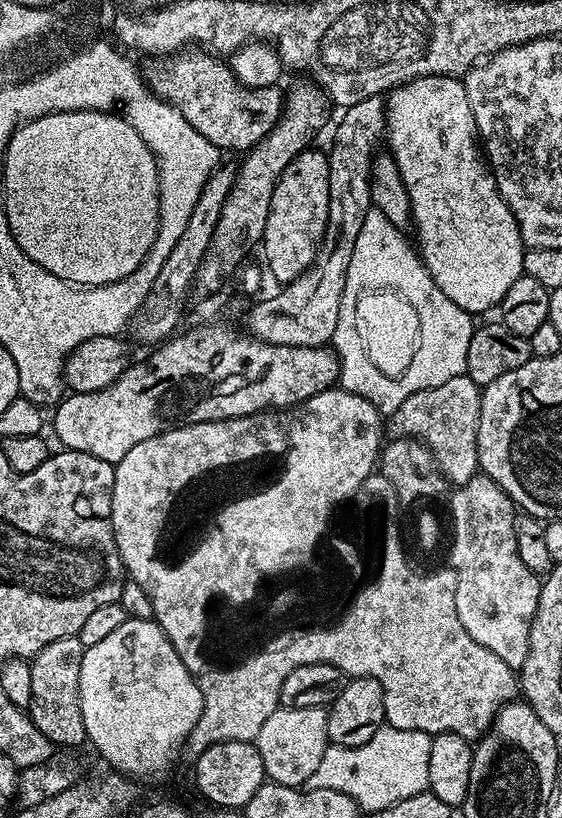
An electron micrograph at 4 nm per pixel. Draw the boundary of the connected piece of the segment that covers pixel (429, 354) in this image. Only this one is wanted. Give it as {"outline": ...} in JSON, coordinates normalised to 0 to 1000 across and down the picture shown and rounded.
{"outline":[[[667,257],[655,258],[651,271],[644,271],[644,286],[637,286],[637,296],[630,296],[630,311],[619,326],[621,339],[633,340],[667,328],[705,328],[719,318],[717,356],[722,358],[722,369],[737,374],[747,385],[747,416],[712,460],[689,460],[673,452],[673,447],[658,443],[646,428],[603,432],[603,473],[614,474],[623,482],[637,482],[637,487],[651,487],[651,491],[658,491],[678,506],[705,504],[733,482],[786,472],[801,467],[801,462],[827,458],[829,428],[836,428],[836,413],[843,405],[842,383],[822,379],[815,369],[801,369],[801,364],[779,355],[779,345],[772,345],[765,330],[758,330],[746,307],[738,302],[726,303],[719,289],[721,285],[705,279],[694,267]]]}

